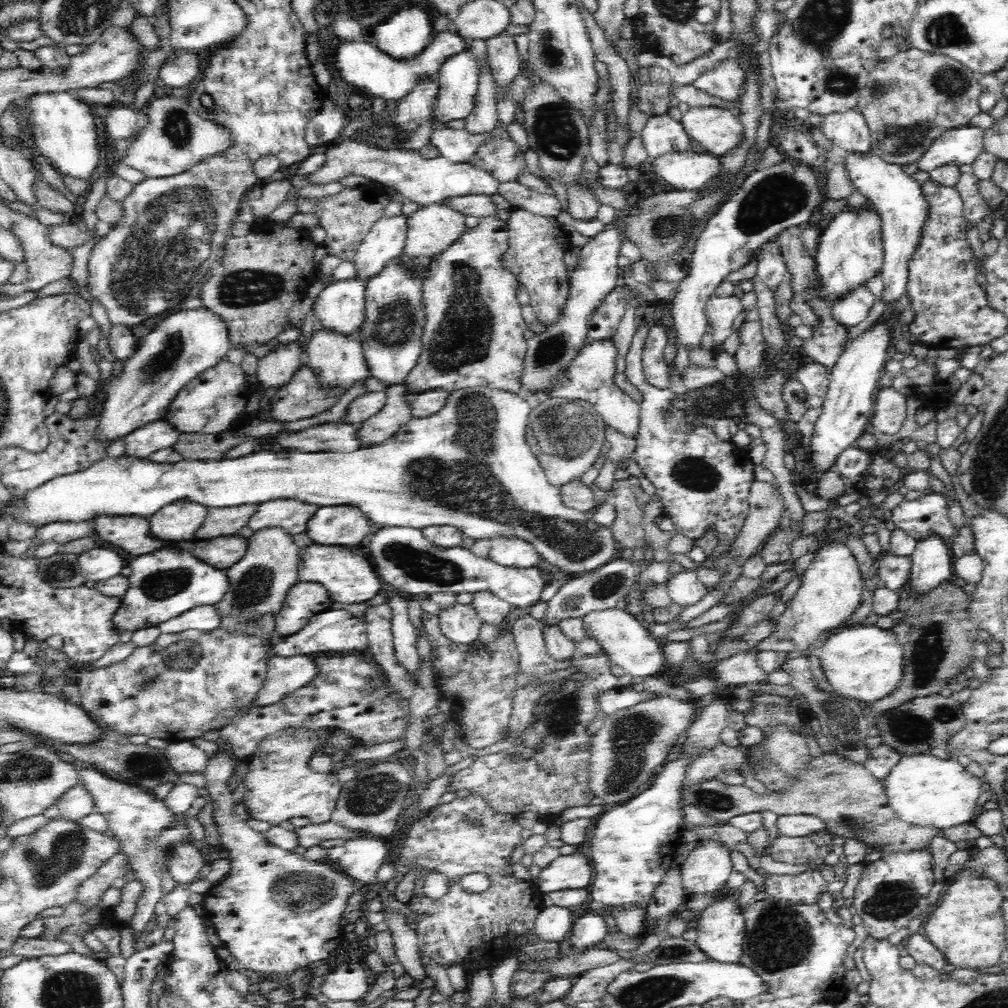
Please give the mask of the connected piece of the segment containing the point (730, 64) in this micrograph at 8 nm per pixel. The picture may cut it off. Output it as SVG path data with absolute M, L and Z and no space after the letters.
M734 58L723 60L713 73L700 76L693 85L706 93L714 100L722 101L727 108L728 103L732 103L738 98L740 84L742 84L742 72L738 65L734 64Z

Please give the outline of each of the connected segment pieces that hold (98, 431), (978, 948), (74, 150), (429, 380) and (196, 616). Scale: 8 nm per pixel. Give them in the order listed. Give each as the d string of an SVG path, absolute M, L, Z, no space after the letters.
M204 306L200 309L176 311L157 325L150 334L137 342L135 352L122 361L120 374L114 376L106 385L106 396L100 412L95 417L94 430L91 431L91 438L98 441L100 445L108 446L112 442L118 442L120 438L126 438L143 426L167 421L170 405L173 404L178 393L204 370L216 366L232 348L226 323L220 321Z
M964 870L955 873L954 882L948 885L945 895L940 897L936 910L930 910L926 917L925 937L933 942L954 966L986 968L999 962L1002 952L1007 949L1006 923L1003 906L1006 898L1002 894L1004 887L996 878L981 874L978 870Z
M73 92L58 94L33 95L29 102L31 110L31 125L35 134L37 147L42 155L50 160L54 170L70 176L74 180L91 183L95 176L96 168L100 164L100 142L98 141L98 132L94 123L94 114L92 114L91 105L74 97Z
M495 214L487 215L479 219L476 228L468 229L448 250L436 256L422 283L422 351L417 365L402 382L408 405L419 394L429 390L442 389L448 393L466 386L488 386L522 393L518 374L522 370L522 358L526 353L527 340L523 333L527 330L527 323L522 318L520 303L516 301L516 288L520 285L501 266L508 244L507 222L497 218Z
M199 606L172 620L159 624L160 632L170 634L185 630L199 630L200 632L210 632L218 628L218 609L212 606Z

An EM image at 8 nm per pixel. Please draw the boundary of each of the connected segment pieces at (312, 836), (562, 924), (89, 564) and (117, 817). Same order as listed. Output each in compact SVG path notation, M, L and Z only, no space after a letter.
M334 822L321 824L308 824L302 828L296 828L300 846L304 848L312 848L322 844L323 840L354 840L357 838L368 838L368 834L362 830L350 830L335 824Z
M558 905L544 906L535 916L534 932L544 941L561 942L568 938L578 913Z
M96 546L78 555L78 570L82 573L84 582L108 580L120 575L124 564L123 557L112 549Z
M73 762L75 776L78 777L78 786L90 795L94 803L95 812L102 814L109 823L109 828L116 838L125 838L124 854L133 855L133 864L130 869L135 870L138 879L146 883L145 893L141 896L134 916L130 918L127 926L132 930L134 944L146 932L146 924L154 916L155 904L162 900L163 892L160 887L162 873L165 872L164 860L166 850L172 842L186 839L191 835L186 824L174 824L174 814L171 814L164 805L164 800L156 799L153 792L142 787L131 785L129 782L120 782L117 778L105 775L102 771L91 766Z

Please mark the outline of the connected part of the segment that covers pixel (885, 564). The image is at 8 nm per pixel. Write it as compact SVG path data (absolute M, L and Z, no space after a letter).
M892 552L883 553L877 559L879 576L888 590L899 591L907 585L913 565L911 557L899 557Z

